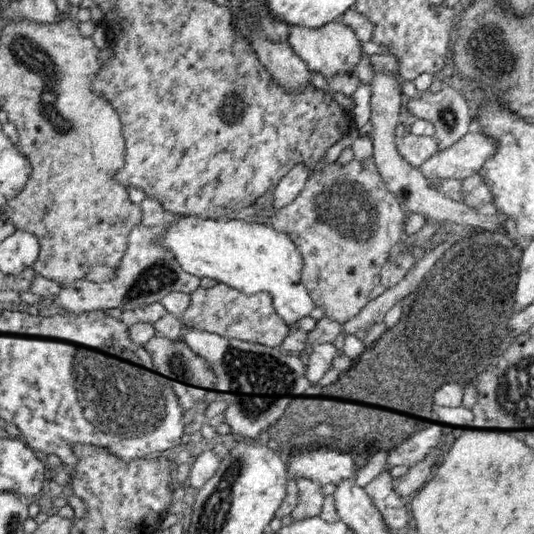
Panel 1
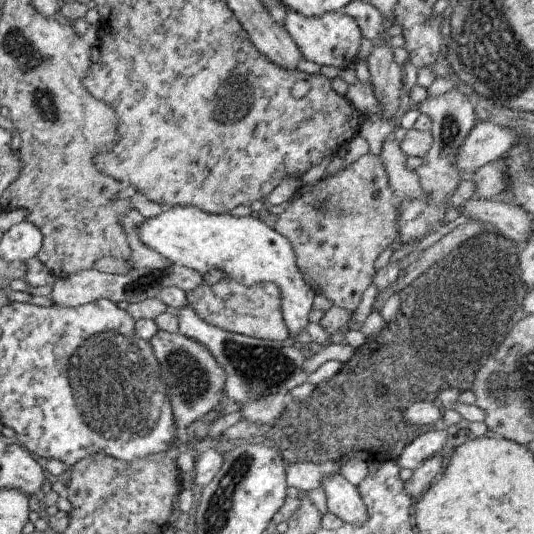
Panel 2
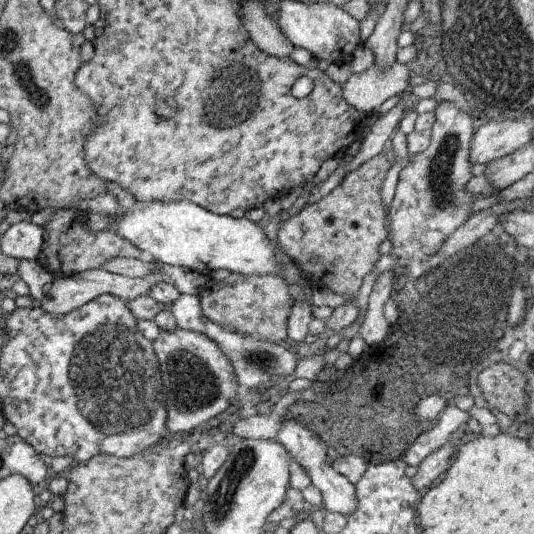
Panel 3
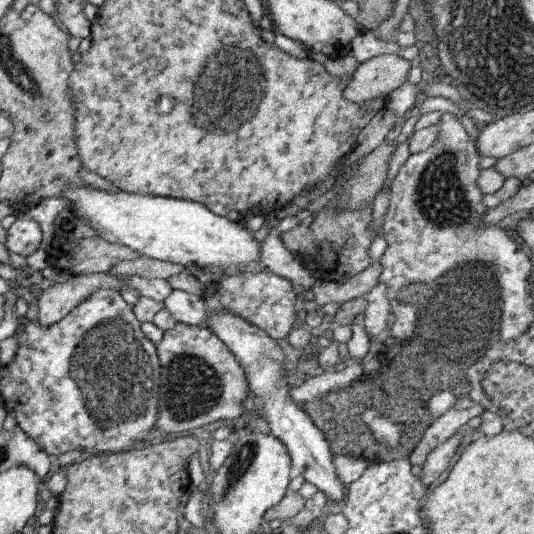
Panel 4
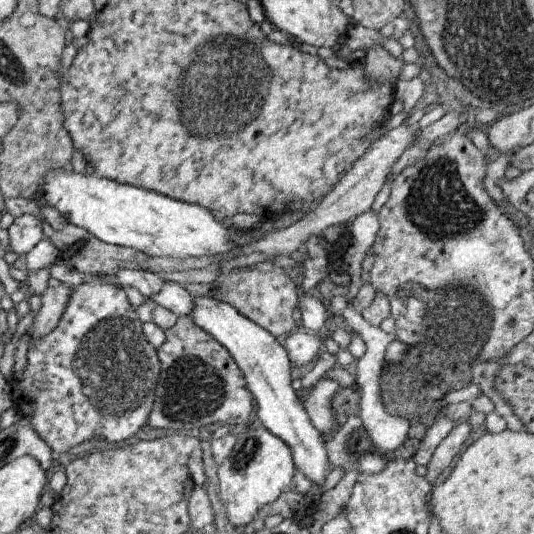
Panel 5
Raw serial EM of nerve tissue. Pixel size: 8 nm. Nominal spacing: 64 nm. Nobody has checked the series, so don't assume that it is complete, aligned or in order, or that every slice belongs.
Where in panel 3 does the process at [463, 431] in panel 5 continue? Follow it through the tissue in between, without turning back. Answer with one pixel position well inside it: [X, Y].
[428, 470]

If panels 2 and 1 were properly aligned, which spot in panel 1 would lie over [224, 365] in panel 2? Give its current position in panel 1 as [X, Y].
[223, 370]

